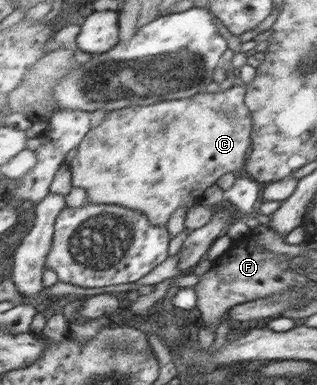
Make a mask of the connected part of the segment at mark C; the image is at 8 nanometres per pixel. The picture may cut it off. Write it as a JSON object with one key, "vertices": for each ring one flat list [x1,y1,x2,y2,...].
{"vertices":[[244,85,230,86,212,94,200,92,188,99,160,100,147,106,130,106,109,112,103,122,92,128,67,162,73,173,73,186,86,190,86,202,118,204,144,212,153,225,166,223,172,209,196,206,200,195,220,175,234,173,246,162,253,127,250,114,244,107]]}

